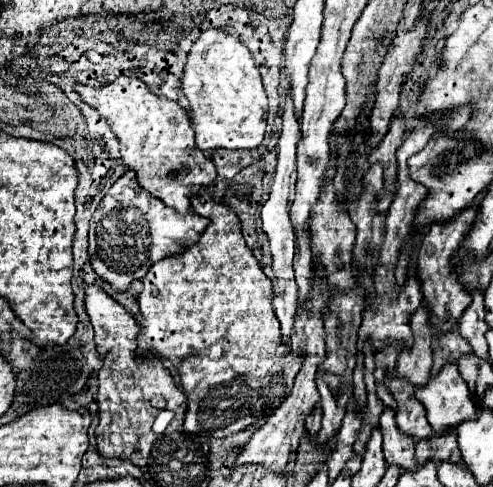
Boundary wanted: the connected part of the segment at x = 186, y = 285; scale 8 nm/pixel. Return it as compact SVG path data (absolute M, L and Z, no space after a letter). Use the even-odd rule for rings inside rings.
M207 190L193 196L191 206L195 214L209 218L211 224L198 242L175 256L155 262L141 280L139 354L155 352L177 370L189 400L185 432L225 438L273 414L279 402L289 396L303 360L281 338L280 323L271 306L271 280L263 274L257 258L247 248L237 214L231 208L217 204ZM213 216L223 216L223 222L213 222Z

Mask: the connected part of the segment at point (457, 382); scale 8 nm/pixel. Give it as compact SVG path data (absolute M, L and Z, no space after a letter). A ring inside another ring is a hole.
M453 362L431 378L427 386L417 388L415 398L425 406L427 420L435 434L455 430L457 424L477 418L475 402Z

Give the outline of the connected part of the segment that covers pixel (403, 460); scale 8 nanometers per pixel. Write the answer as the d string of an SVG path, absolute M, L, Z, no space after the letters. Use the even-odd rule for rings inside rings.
M389 408L381 414L381 434L383 434L383 454L385 462L399 466L403 470L417 470L415 462L415 442L405 436L395 422L395 412Z

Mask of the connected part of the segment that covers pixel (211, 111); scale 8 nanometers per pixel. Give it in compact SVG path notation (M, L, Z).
M205 30L197 38L183 68L181 92L193 112L191 122L199 150L253 150L261 144L267 124L267 94L251 52L235 36L223 30Z

